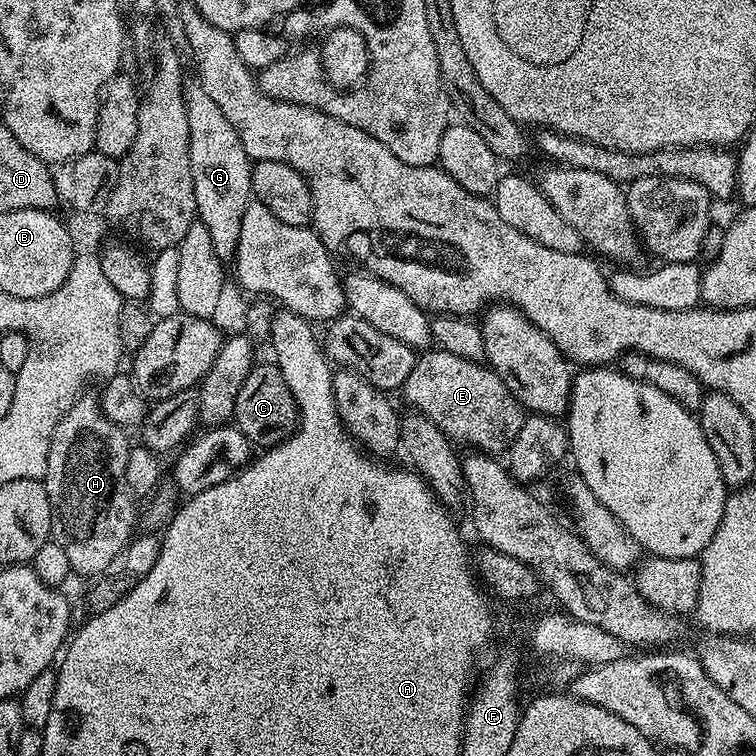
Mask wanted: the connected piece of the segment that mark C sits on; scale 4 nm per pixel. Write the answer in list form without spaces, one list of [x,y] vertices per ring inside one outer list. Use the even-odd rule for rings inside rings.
[[[274,362],[253,365],[241,390],[238,390],[238,397],[235,398],[232,422],[250,444],[260,448],[280,444],[294,433],[299,423],[297,402],[282,377],[280,368]]]

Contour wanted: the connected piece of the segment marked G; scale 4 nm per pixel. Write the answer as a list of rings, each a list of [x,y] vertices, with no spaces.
[[[192,82],[184,89],[184,105],[186,118],[190,122],[190,174],[194,178],[194,202],[196,215],[206,226],[214,244],[215,253],[223,262],[235,261],[238,250],[238,238],[242,238],[242,214],[246,214],[246,206],[253,203],[252,165],[254,161],[246,154],[242,146],[242,138],[238,138],[238,130],[230,126],[230,118],[222,114],[219,108],[206,94],[206,90],[198,82]]]

